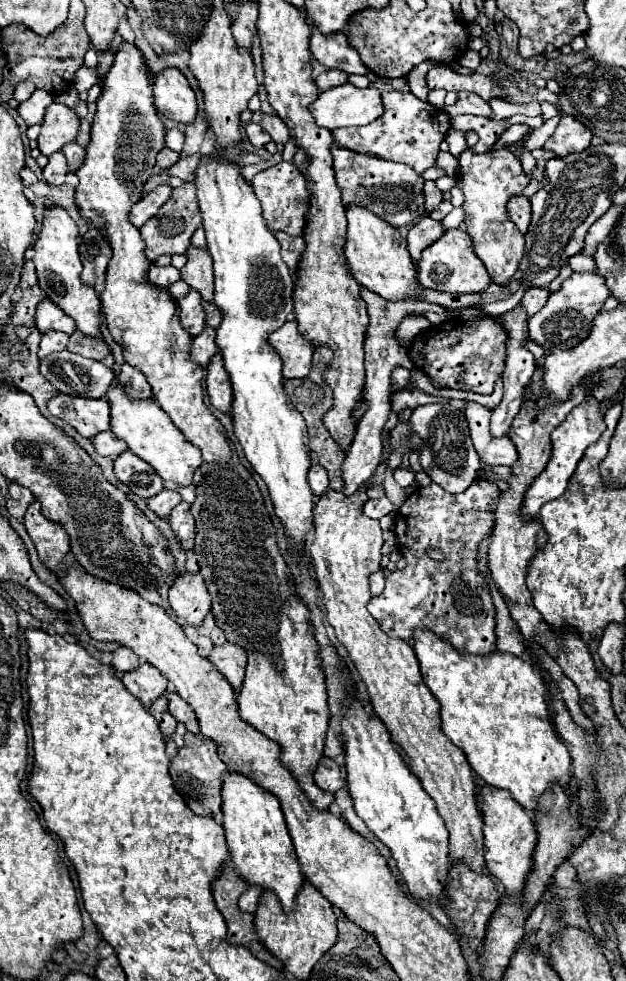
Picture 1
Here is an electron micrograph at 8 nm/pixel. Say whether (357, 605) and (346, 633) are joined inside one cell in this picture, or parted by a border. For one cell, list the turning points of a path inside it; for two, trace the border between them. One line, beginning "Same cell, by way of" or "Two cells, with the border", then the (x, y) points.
Same cell, by way of (345, 629)

